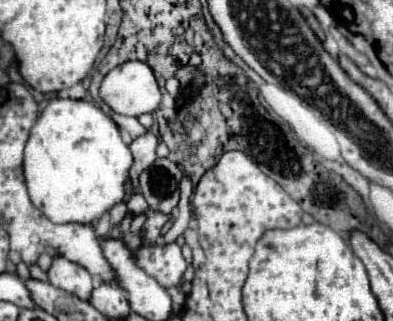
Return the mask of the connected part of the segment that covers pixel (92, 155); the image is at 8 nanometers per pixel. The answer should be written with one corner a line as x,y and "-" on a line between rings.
53,99
47,103
37,123
31,129
25,147
25,181
31,203
45,213
53,223
81,223
91,225
109,213
117,203
125,199
125,185
133,155
129,145
121,139
117,125
87,99

